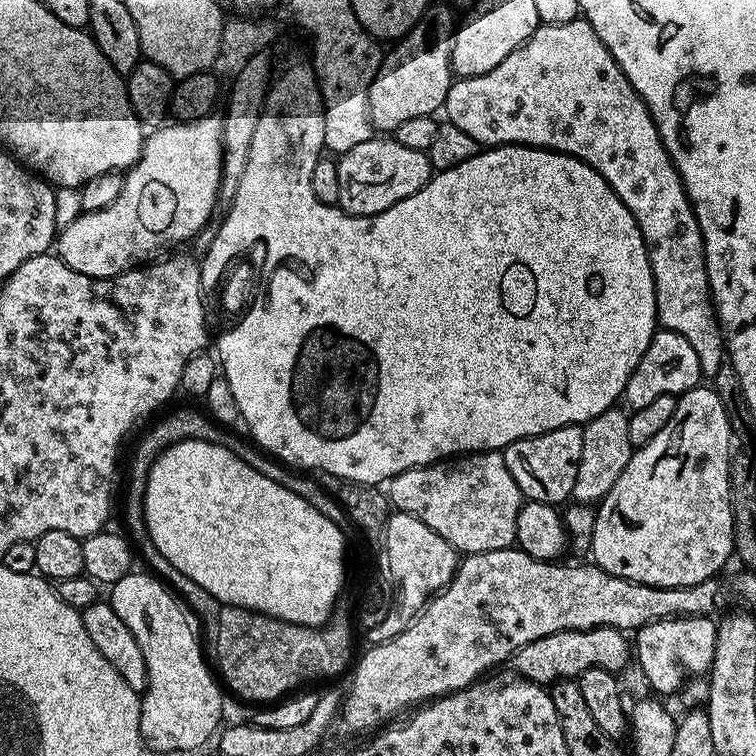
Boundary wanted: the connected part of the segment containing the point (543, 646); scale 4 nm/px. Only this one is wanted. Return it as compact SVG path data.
M587 628L586 630L566 630L558 634L546 634L538 642L530 642L517 650L512 657L511 667L516 667L515 675L535 684L551 686L558 680L578 678L591 668L605 668L617 674L630 664L630 640L618 628Z

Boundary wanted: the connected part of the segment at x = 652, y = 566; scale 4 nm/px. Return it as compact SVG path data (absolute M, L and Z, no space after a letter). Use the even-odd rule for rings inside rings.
M697 386L685 392L677 399L670 422L646 446L633 451L622 478L614 482L614 490L596 508L591 563L606 570L606 574L659 588L694 586L713 579L719 573L716 571L734 556L728 477L728 458L733 447L734 433L715 388Z

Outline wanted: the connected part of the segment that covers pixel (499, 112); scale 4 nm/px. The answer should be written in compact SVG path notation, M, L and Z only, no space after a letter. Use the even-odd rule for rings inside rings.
M577 18L565 24L541 24L539 28L534 30L534 34L530 34L530 38L525 44L518 46L518 50L514 50L514 54L502 58L502 62L498 62L498 66L494 66L494 70L477 76L461 76L453 79L450 90L446 94L446 102L442 112L443 115L448 115L445 116L447 123L458 126L458 130L462 130L465 134L470 134L470 138L474 138L477 145L548 148L552 152L564 152L567 156L578 158L590 165L598 174L602 174L602 178L606 178L606 182L612 187L614 194L618 194L618 198L624 203L626 210L630 210L630 214L638 222L638 230L648 247L650 270L656 283L656 318L659 327L669 332L682 334L682 338L686 338L686 342L690 342L690 346L694 346L694 350L698 353L701 373L705 377L711 378L718 374L718 370L726 362L724 335L720 332L720 321L716 318L714 305L708 291L708 271L704 261L704 239L700 233L692 203L689 202L688 196L684 192L684 183L680 181L678 170L672 165L672 159L669 158L668 152L664 149L664 144L660 140L656 124L652 120L652 115L648 113L647 106L634 90L634 86L630 86L626 74L622 74L618 62L614 62L610 50L606 50L606 46L602 46L602 38L598 38L598 34L594 34L594 26L590 26L588 20Z

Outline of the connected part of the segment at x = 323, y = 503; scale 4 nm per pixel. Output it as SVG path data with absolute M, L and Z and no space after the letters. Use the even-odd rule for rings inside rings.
M176 408L173 412L167 412L168 411L165 411L163 415L156 418L161 418L161 420L153 419L151 423L147 425L149 428L145 430L144 437L137 442L136 449L132 452L132 461L128 464L128 493L124 496L124 520L128 523L129 530L127 529L127 531L130 533L133 541L140 539L143 541L146 536L144 530L144 509L142 505L144 503L144 481L149 470L152 469L152 461L158 459L161 452L163 452L169 444L177 444L183 440L201 440L202 442L214 442L215 444L226 446L231 452L238 454L238 458L242 458L242 462L254 466L254 470L266 474L266 478L270 478L279 484L284 484L294 494L306 498L318 511L322 514L326 514L326 518L330 518L335 524L344 526L349 523L349 518L342 510L342 506L337 504L336 501L320 487L315 479L307 480L307 478L304 477L307 475L301 474L296 470L289 470L281 461L261 451L251 439L245 438L245 440L243 440L242 437L235 436L235 434L232 433L235 431L217 424L216 421L208 415L207 411L200 409L199 412L196 408Z

